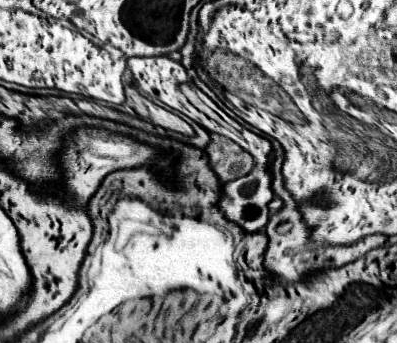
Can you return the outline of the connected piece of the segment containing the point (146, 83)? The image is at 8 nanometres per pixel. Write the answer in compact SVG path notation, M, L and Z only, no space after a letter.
M165 56L151 58L127 58L127 68L133 76L133 82L149 98L161 100L175 112L183 112L183 94L177 90L179 84L185 84L189 76L179 62L173 62Z

